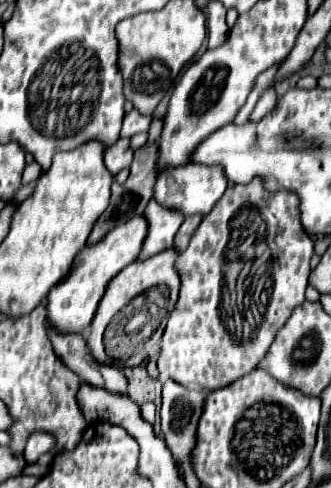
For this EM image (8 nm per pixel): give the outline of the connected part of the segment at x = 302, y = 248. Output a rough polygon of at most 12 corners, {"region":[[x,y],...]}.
{"region":[[228,186],[176,258],[160,374],[252,372],[304,302],[294,192]]}

